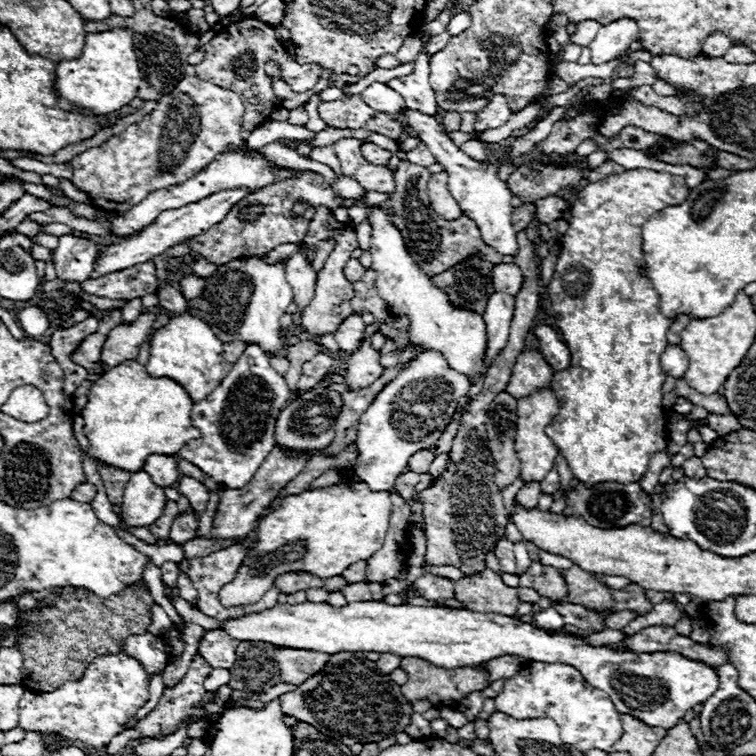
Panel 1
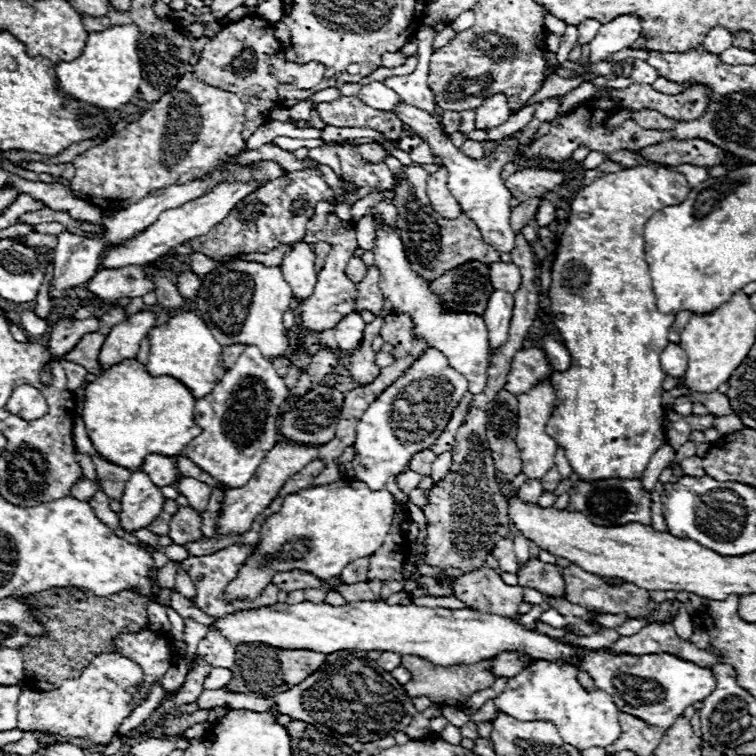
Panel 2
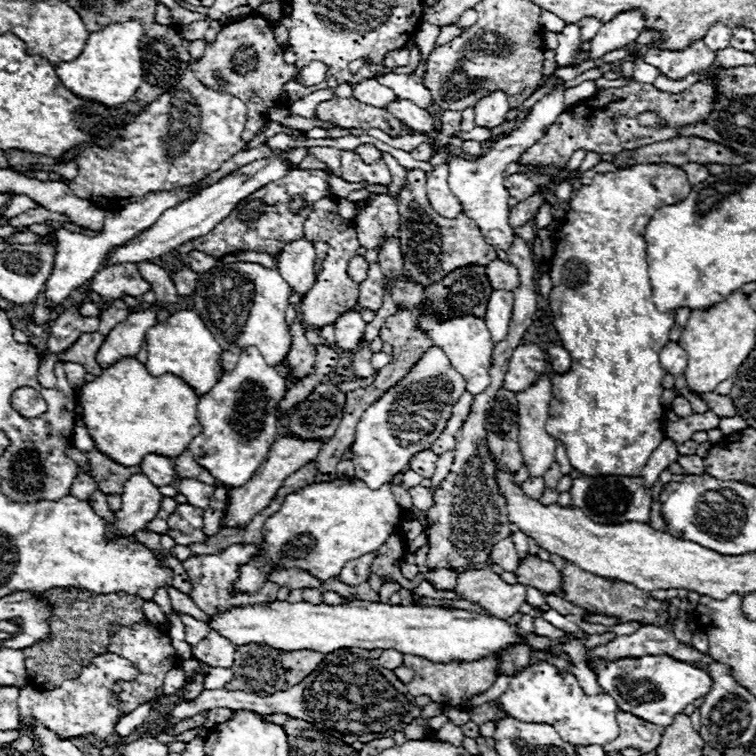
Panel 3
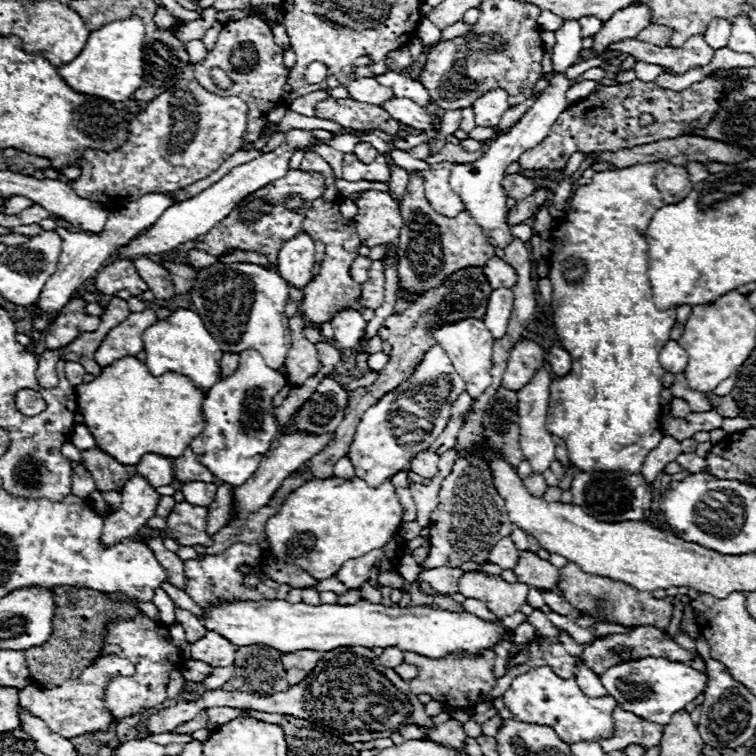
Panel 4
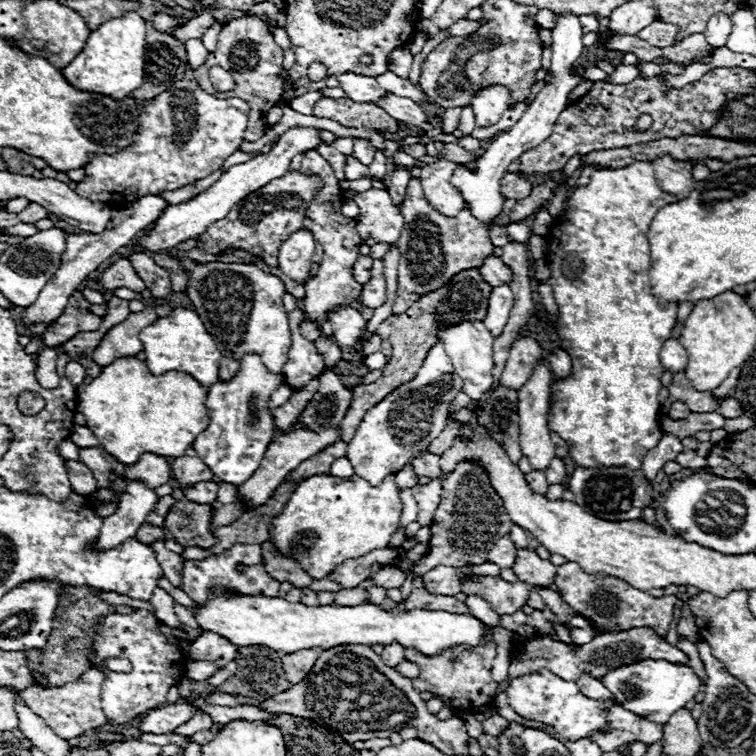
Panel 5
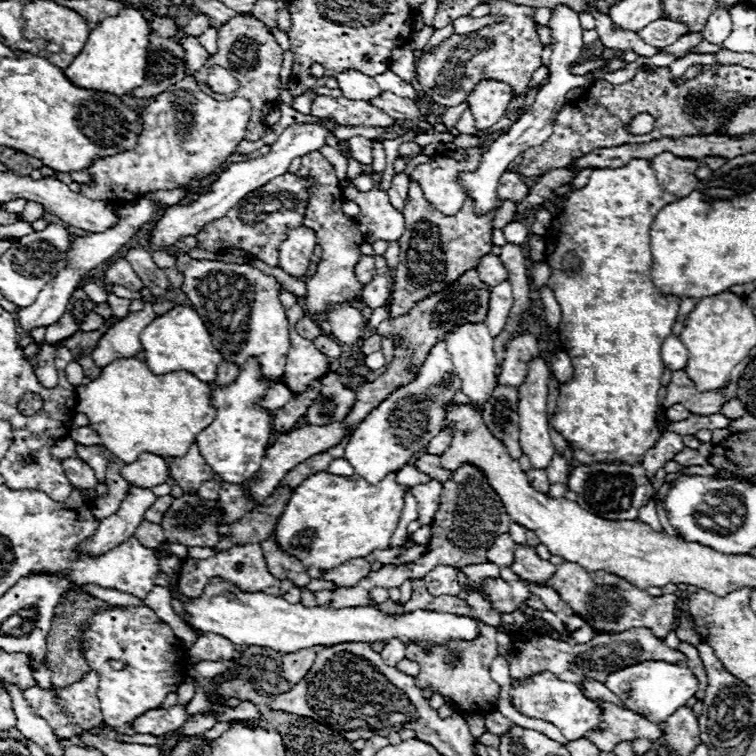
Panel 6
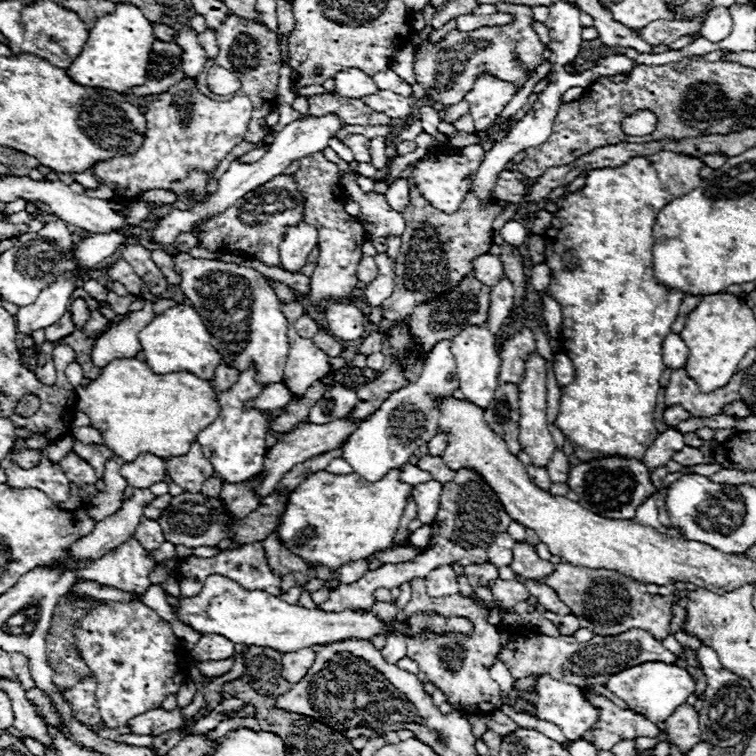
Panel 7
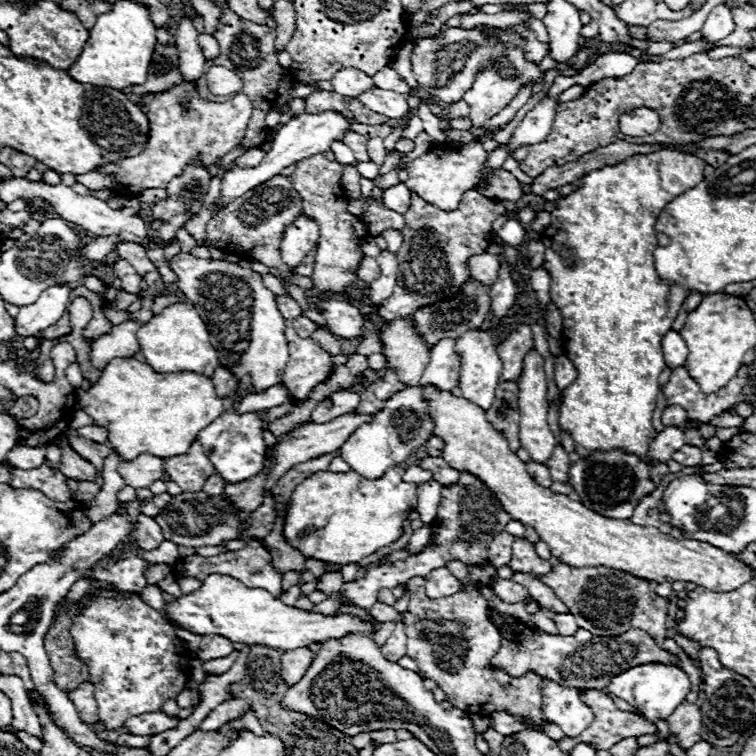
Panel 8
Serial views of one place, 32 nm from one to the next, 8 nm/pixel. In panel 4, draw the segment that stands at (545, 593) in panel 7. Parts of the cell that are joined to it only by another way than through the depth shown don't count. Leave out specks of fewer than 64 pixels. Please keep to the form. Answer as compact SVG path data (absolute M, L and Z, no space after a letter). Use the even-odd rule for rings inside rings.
M542 592L542 596L544 596L544 600L546 600L546 604L550 606L550 610L554 610L554 612L560 612L562 616L580 616L580 612L572 606L572 604L568 604L560 594L556 594L556 592Z

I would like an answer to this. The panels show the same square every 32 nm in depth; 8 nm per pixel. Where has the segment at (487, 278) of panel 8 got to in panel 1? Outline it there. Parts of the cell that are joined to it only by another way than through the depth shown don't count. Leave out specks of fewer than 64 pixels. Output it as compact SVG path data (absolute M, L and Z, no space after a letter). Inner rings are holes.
M496 264L492 270L492 280L496 284L496 290L508 292L512 296L516 296L524 284L522 270L516 264Z

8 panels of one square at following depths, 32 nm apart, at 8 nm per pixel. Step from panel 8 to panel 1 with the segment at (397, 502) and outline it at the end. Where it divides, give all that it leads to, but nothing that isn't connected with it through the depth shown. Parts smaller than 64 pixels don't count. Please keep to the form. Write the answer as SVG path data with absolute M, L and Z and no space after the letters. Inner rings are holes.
M334 484L326 488L314 488L314 490L304 490L302 494L292 494L282 498L280 506L276 510L270 510L266 516L258 520L258 540L250 544L250 552L242 560L236 578L228 582L220 590L220 604L224 608L232 606L248 606L258 602L268 588L274 586L274 580L282 574L288 572L308 572L318 578L332 578L332 576L342 576L342 572L350 566L356 564L358 560L370 558L382 544L390 526L390 514L392 514L392 500L388 492L372 492L368 484L354 484L354 486L344 486L344 484Z

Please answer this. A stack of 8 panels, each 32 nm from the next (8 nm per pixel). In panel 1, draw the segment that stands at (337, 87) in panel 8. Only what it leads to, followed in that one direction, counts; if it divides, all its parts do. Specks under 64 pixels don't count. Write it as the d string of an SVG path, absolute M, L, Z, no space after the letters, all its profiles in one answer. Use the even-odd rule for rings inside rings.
M374 82L374 84L370 84L370 86L362 92L362 96L364 96L364 102L366 102L370 108L374 108L374 110L378 110L378 112L384 112L384 114L388 114L388 116L392 116L392 118L396 118L396 120L400 122L402 130L408 128L406 114L404 114L404 110L406 110L404 98L402 98L398 92L394 92L390 86L386 86L386 84L382 84L382 82Z

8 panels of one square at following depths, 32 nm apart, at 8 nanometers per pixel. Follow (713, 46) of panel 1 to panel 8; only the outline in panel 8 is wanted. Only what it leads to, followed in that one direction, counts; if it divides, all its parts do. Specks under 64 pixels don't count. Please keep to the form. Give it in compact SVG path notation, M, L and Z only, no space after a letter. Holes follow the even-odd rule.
M716 6L716 8L708 14L708 18L706 18L706 22L704 22L704 26L702 26L700 32L702 32L702 36L708 38L710 42L718 42L718 40L726 38L732 30L734 30L734 20L732 20L730 8L726 8L726 6Z

